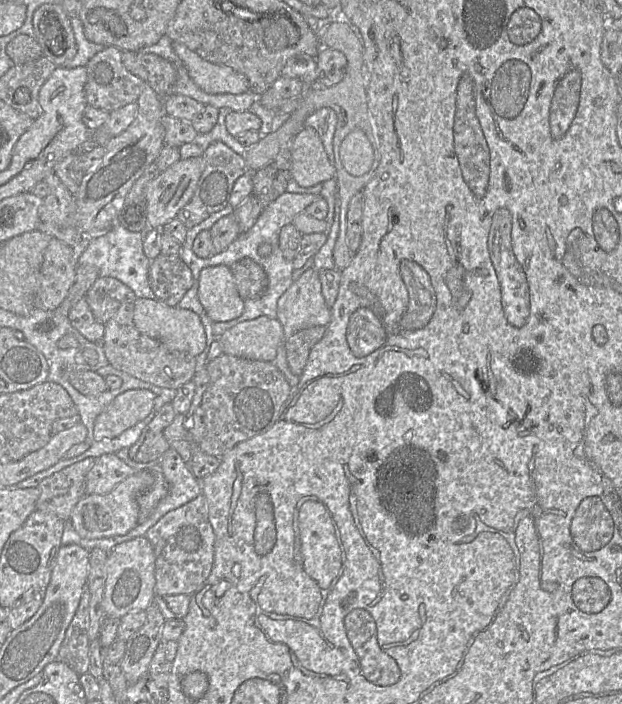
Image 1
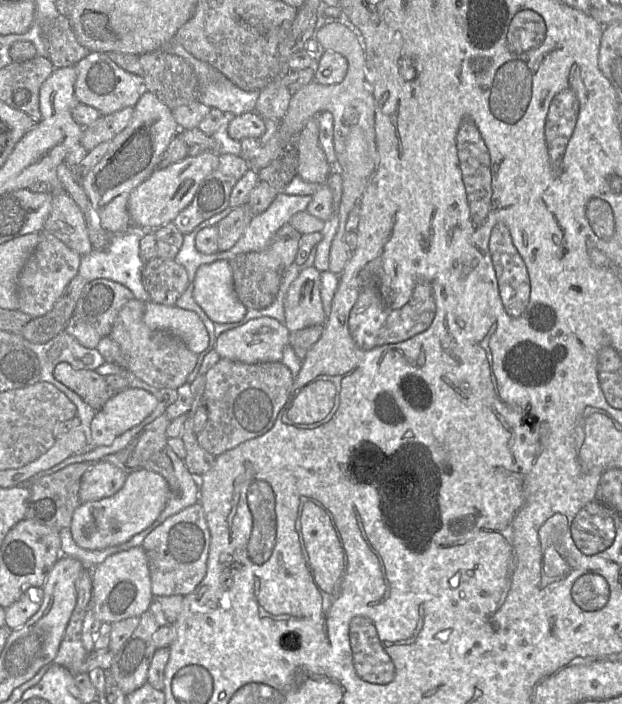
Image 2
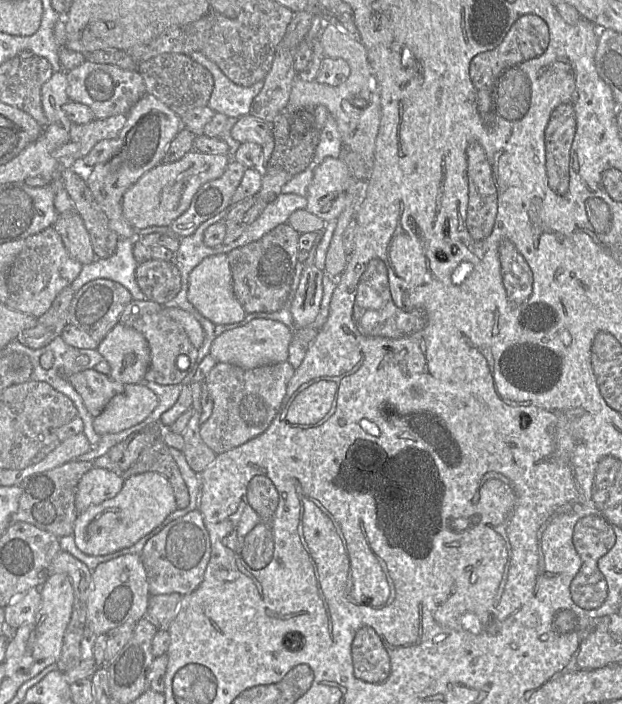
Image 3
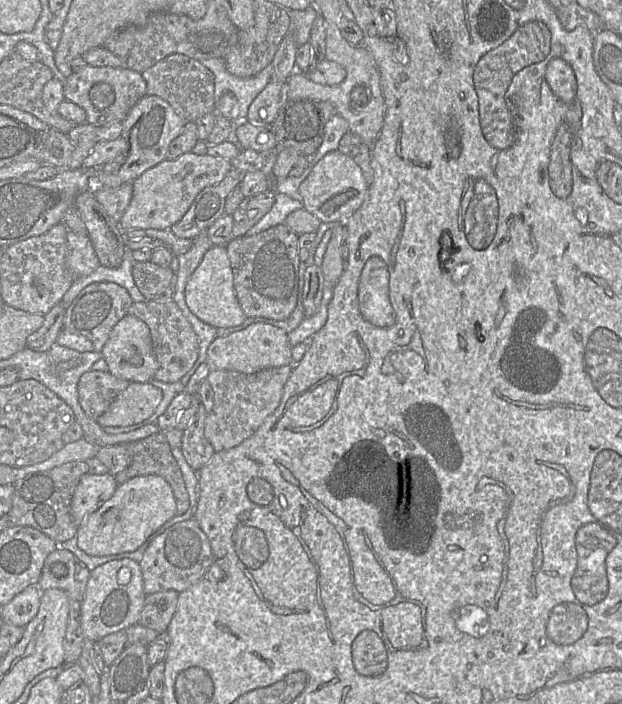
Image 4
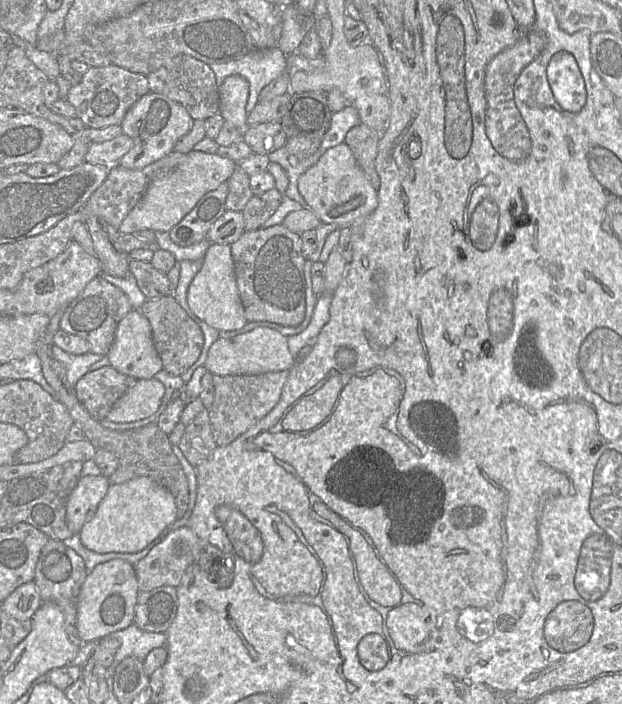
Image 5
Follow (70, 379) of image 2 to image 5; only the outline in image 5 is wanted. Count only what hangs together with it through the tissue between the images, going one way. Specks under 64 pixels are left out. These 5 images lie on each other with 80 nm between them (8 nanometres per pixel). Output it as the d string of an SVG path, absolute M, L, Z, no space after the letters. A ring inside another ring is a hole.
M108 365L87 372L78 380L74 390L77 399L89 414L101 421L136 381Z

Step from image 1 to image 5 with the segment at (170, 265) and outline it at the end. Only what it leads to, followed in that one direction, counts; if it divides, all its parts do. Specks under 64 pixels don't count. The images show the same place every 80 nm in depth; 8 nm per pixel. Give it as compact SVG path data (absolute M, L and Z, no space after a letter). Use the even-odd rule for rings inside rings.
M130 258L129 268L138 287L148 300L172 295L167 274L157 270L150 262Z

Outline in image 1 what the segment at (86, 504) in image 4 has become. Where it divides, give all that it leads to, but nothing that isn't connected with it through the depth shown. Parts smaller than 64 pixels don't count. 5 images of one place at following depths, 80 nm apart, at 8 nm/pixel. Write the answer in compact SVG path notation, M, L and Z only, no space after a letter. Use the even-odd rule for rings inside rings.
M115 453L104 454L95 459L85 478L86 495L105 495L119 483L137 472Z

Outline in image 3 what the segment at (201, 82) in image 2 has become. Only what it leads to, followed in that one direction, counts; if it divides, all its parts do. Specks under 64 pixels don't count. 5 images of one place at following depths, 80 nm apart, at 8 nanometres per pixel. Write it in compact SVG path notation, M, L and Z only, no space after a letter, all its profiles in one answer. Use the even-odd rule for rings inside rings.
M192 52L189 57L205 67L213 76L213 90L207 105L209 108L227 117L240 118L249 114L252 101L263 88L264 80L249 87L240 86L232 82L213 61L201 52Z

